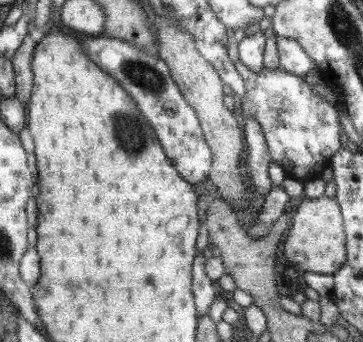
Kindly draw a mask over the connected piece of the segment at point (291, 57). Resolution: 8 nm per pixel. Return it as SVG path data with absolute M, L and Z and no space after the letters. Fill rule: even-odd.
M276 35L279 65L287 72L297 76L305 76L308 71L317 69L316 62L308 57L304 48L295 40Z

